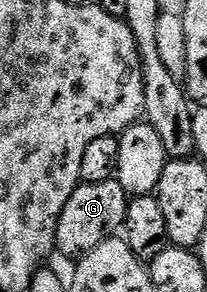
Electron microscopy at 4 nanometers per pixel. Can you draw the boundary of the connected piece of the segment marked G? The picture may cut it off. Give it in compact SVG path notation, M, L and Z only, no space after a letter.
M109 178L97 184L78 183L74 194L70 194L70 202L62 210L55 224L56 241L54 248L64 256L79 258L90 250L97 248L101 242L109 239L112 232L121 227L124 215L127 213L129 197L114 178Z

